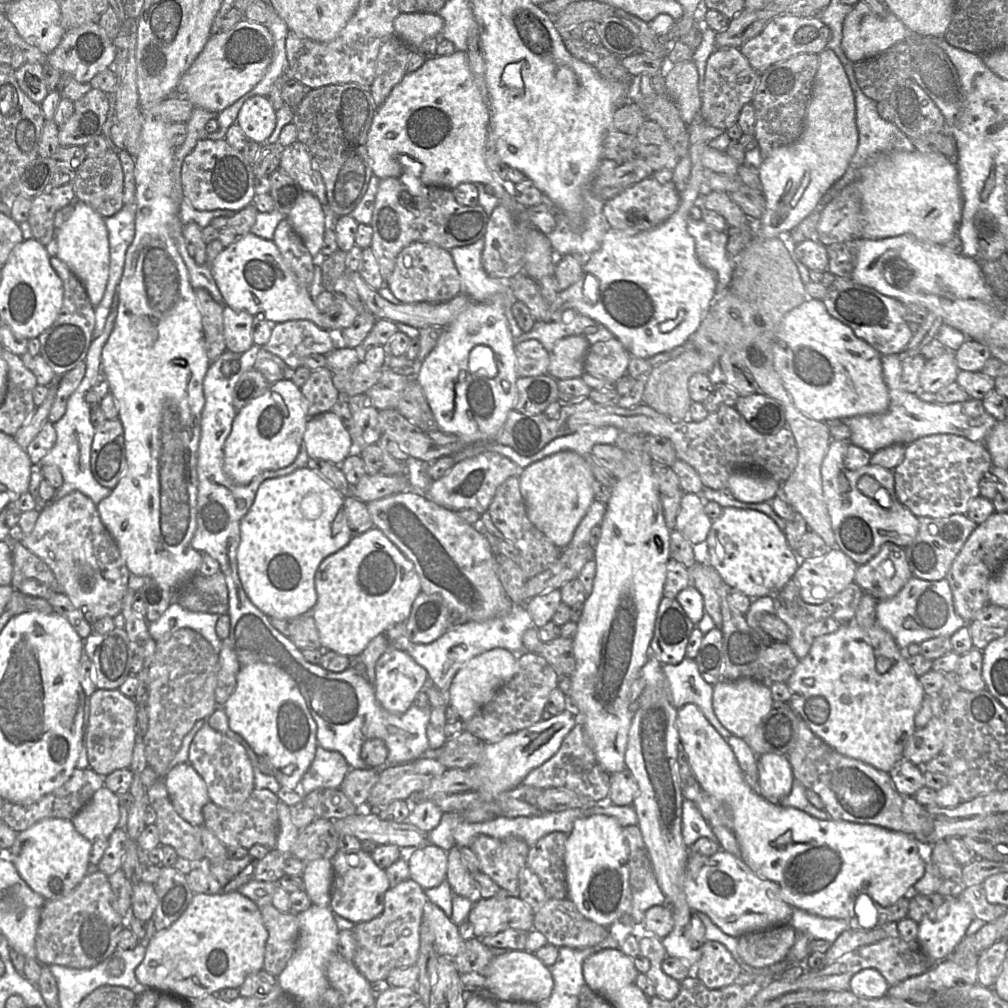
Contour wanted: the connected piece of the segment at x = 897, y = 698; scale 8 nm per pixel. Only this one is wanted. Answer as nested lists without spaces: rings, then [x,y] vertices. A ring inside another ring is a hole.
[[[854,618],[835,632],[818,636],[786,683],[791,693],[788,704],[817,737],[840,754],[884,772],[904,759],[905,745],[917,729],[915,718],[926,696],[919,677],[893,636],[878,624],[861,627]]]

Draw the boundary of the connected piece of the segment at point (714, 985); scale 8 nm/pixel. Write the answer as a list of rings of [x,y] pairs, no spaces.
[[[706,941],[701,957],[691,968],[691,977],[702,981],[709,989],[720,989],[735,982],[742,973],[740,964],[723,944]]]

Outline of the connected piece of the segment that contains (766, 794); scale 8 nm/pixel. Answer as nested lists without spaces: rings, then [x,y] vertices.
[[[767,753],[757,756],[759,794],[774,804],[788,796],[794,776],[787,756]]]

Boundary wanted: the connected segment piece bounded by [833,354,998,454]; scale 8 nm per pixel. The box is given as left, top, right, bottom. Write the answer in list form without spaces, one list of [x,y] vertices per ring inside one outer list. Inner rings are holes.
[[[898,354],[882,356],[882,367],[884,380],[889,388],[888,409],[879,414],[833,418],[841,420],[851,429],[852,435],[848,444],[852,443],[873,454],[895,443],[908,445],[922,437],[936,434],[953,434],[973,442],[984,443],[998,422],[985,410],[982,400],[969,398],[966,401],[951,404],[928,403],[922,401],[916,394],[902,390],[900,388],[902,360]]]

